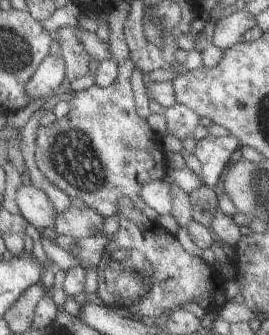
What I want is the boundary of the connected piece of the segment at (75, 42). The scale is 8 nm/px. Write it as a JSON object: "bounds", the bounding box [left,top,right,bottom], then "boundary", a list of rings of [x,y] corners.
{"bounds":[55,25,91,81],"boundary":[[[63,25],[55,36],[60,43],[60,56],[63,58],[66,67],[67,79],[73,81],[90,74],[89,59],[91,57],[78,37],[71,31],[71,27],[71,25]]]}

